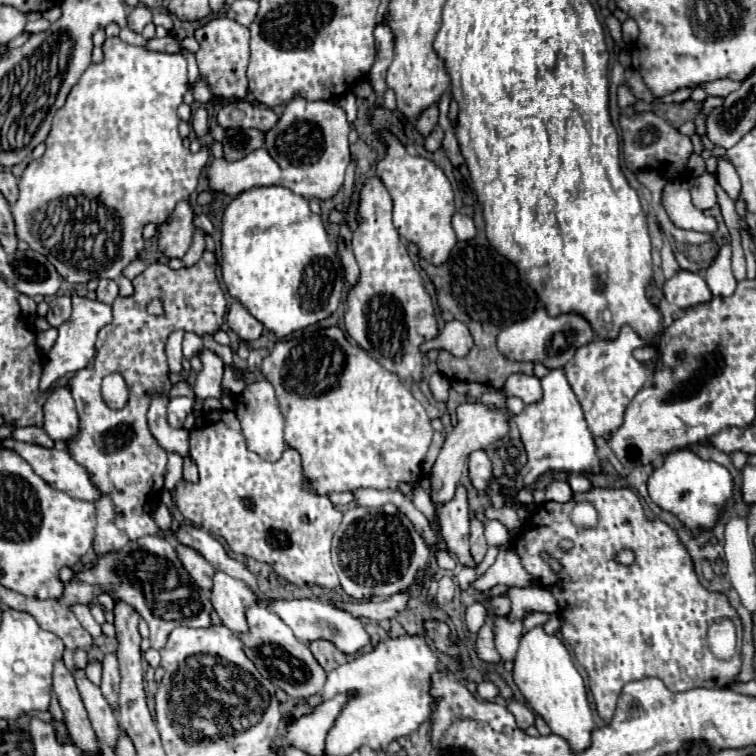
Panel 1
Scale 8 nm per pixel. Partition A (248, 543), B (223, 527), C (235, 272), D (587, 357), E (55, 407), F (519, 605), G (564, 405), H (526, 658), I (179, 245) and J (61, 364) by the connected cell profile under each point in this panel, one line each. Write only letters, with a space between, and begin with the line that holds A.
A B
C
D
E
F
G
H
I
J

